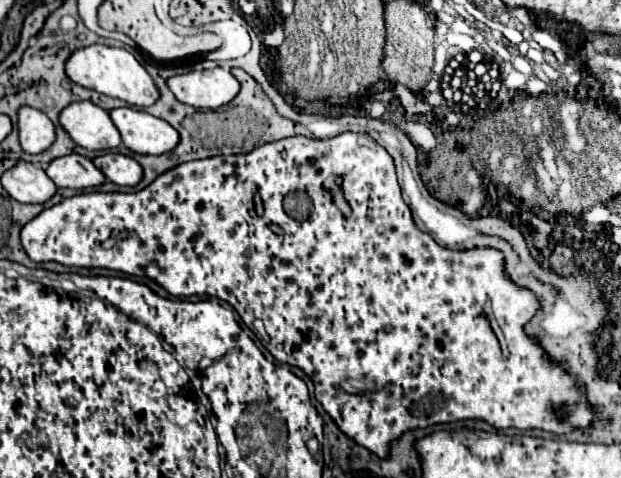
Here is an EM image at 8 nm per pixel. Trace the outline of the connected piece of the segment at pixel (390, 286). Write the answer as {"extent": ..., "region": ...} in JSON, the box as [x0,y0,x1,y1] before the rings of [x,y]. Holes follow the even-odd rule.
{"extent":[22,133,594,459],"region":[[[342,133],[332,139],[310,139],[310,137],[286,137],[274,143],[266,143],[246,155],[220,155],[210,159],[200,159],[192,163],[182,163],[164,175],[156,177],[146,189],[138,193],[82,193],[70,199],[64,199],[62,203],[44,209],[36,219],[32,219],[22,229],[22,245],[24,251],[32,261],[44,263],[44,261],[56,261],[62,265],[74,265],[74,267],[106,267],[112,271],[122,271],[134,277],[148,277],[156,281],[160,287],[164,287],[170,295],[178,297],[190,297],[190,295],[210,295],[218,297],[226,303],[230,303],[246,327],[262,339],[264,347],[270,347],[268,351],[274,355],[274,359],[294,365],[302,369],[312,381],[314,381],[314,397],[322,403],[326,413],[334,419],[334,423],[340,427],[342,433],[346,433],[350,439],[354,439],[358,445],[366,447],[380,459],[386,459],[390,455],[390,443],[398,439],[402,433],[412,429],[426,429],[430,425],[440,423],[454,423],[464,419],[480,419],[490,423],[496,429],[544,429],[556,435],[570,433],[574,429],[584,429],[594,423],[594,409],[586,401],[586,393],[582,387],[576,385],[576,379],[568,371],[566,361],[552,361],[552,357],[542,349],[538,341],[534,341],[530,335],[526,335],[524,325],[540,313],[540,299],[516,285],[504,269],[504,255],[498,249],[492,247],[474,247],[464,251],[452,251],[446,247],[440,247],[432,235],[420,231],[414,225],[410,207],[404,203],[400,195],[400,185],[396,181],[394,161],[388,155],[384,147],[380,147],[368,133]],[[330,173],[340,175],[342,191],[352,205],[352,215],[346,219],[336,205],[332,205],[332,197],[328,197],[328,191],[322,187],[324,179]],[[260,193],[264,199],[264,217],[258,217],[254,211],[254,195]],[[306,193],[312,201],[306,205],[302,201],[300,205],[292,205],[292,215],[284,209],[284,199],[288,195]],[[270,225],[282,227],[282,235],[276,235]],[[392,325],[394,329],[390,333],[384,333],[384,327]],[[496,329],[502,331],[506,339],[506,361],[502,353],[502,345],[496,337]],[[560,411],[566,413],[566,419],[560,417]]]}

